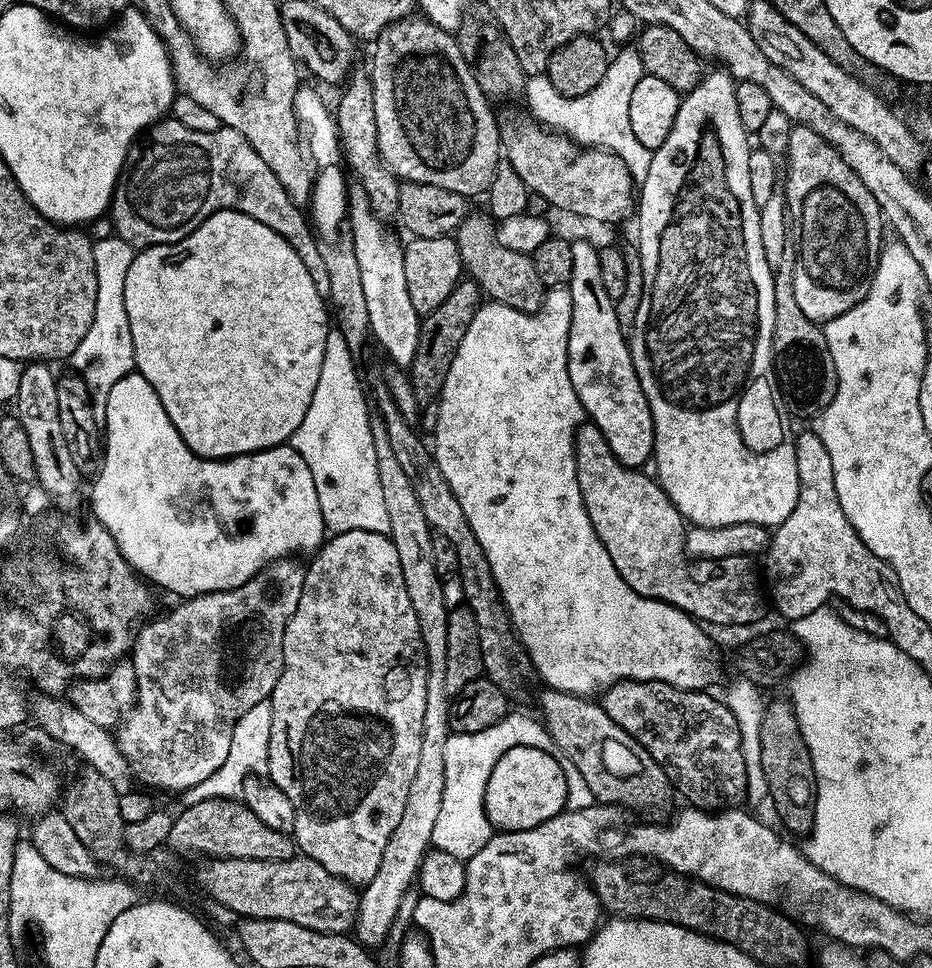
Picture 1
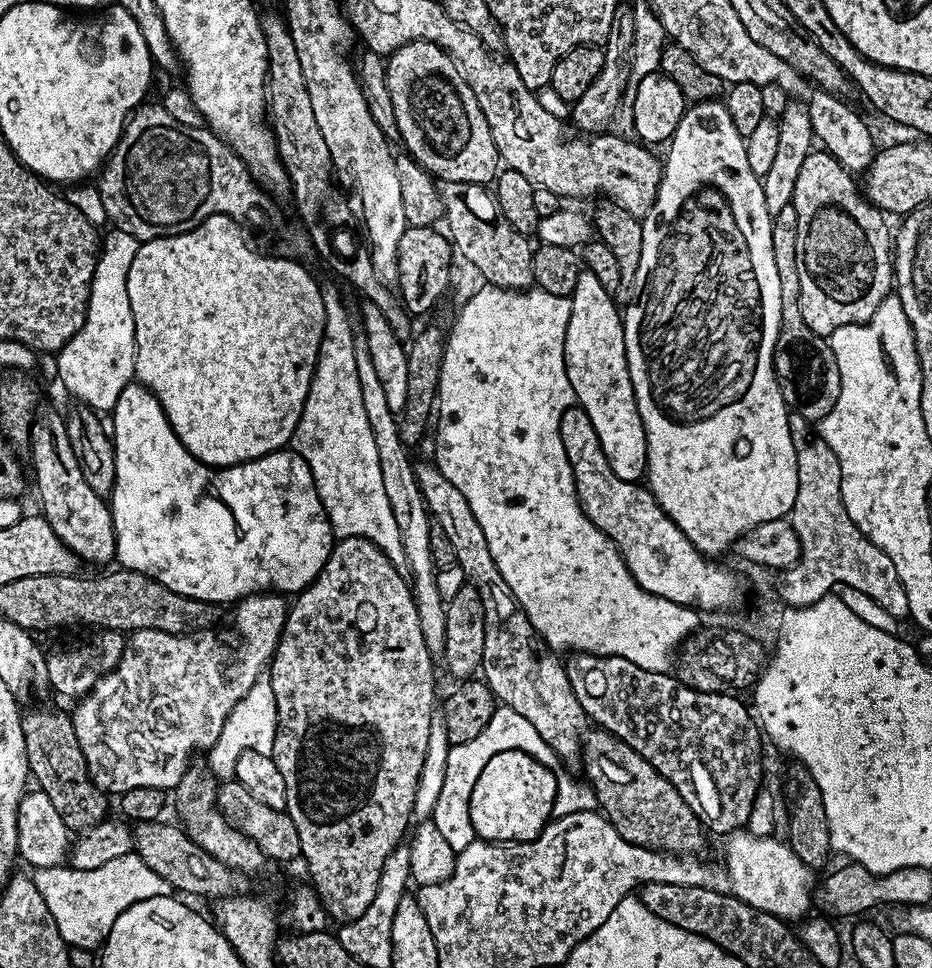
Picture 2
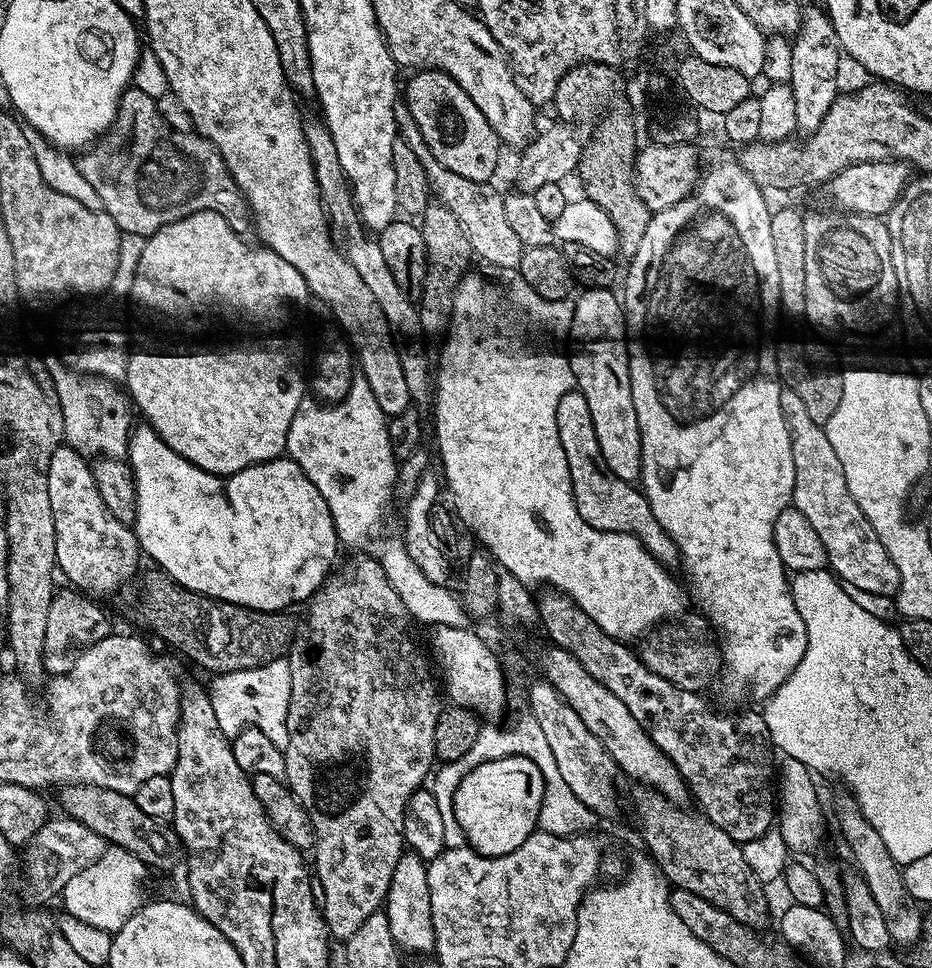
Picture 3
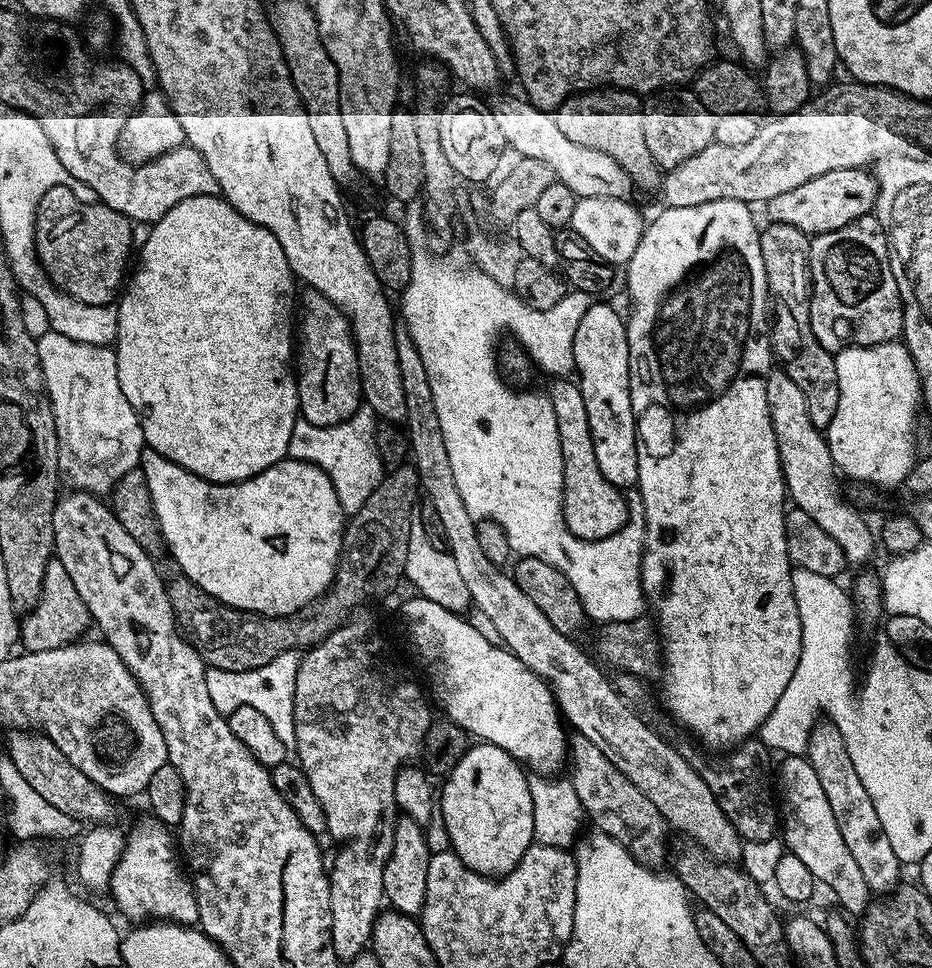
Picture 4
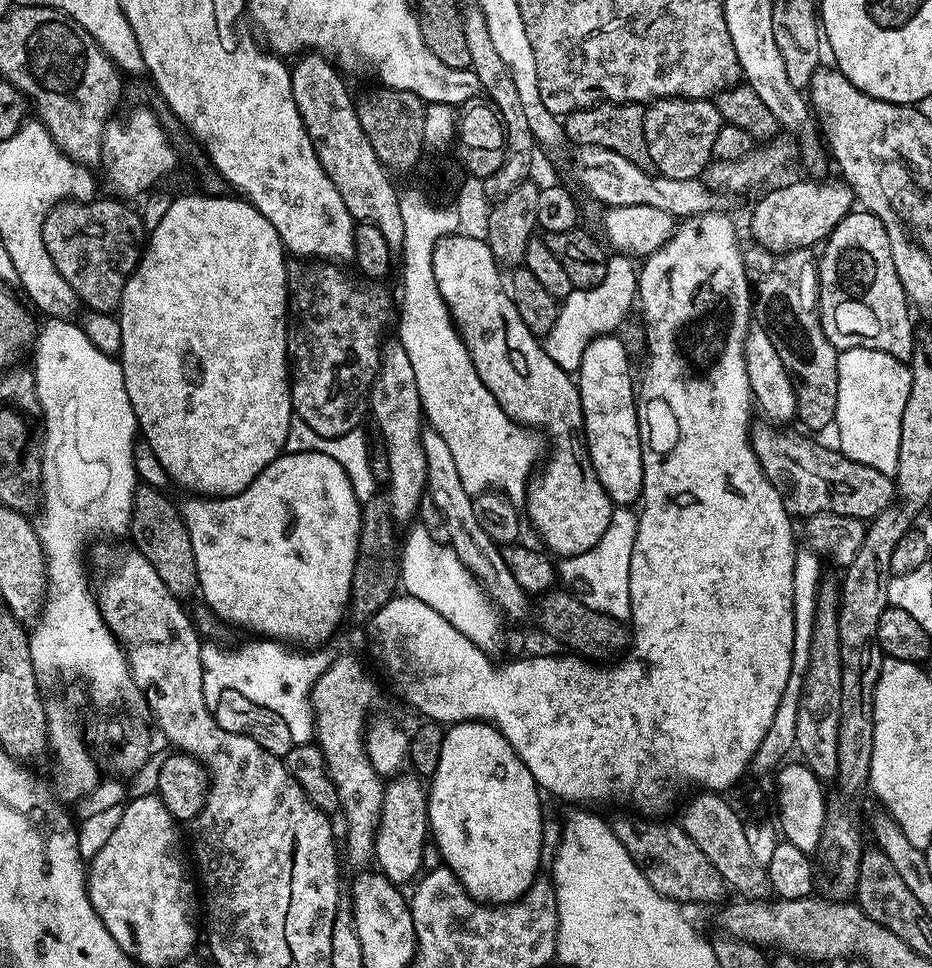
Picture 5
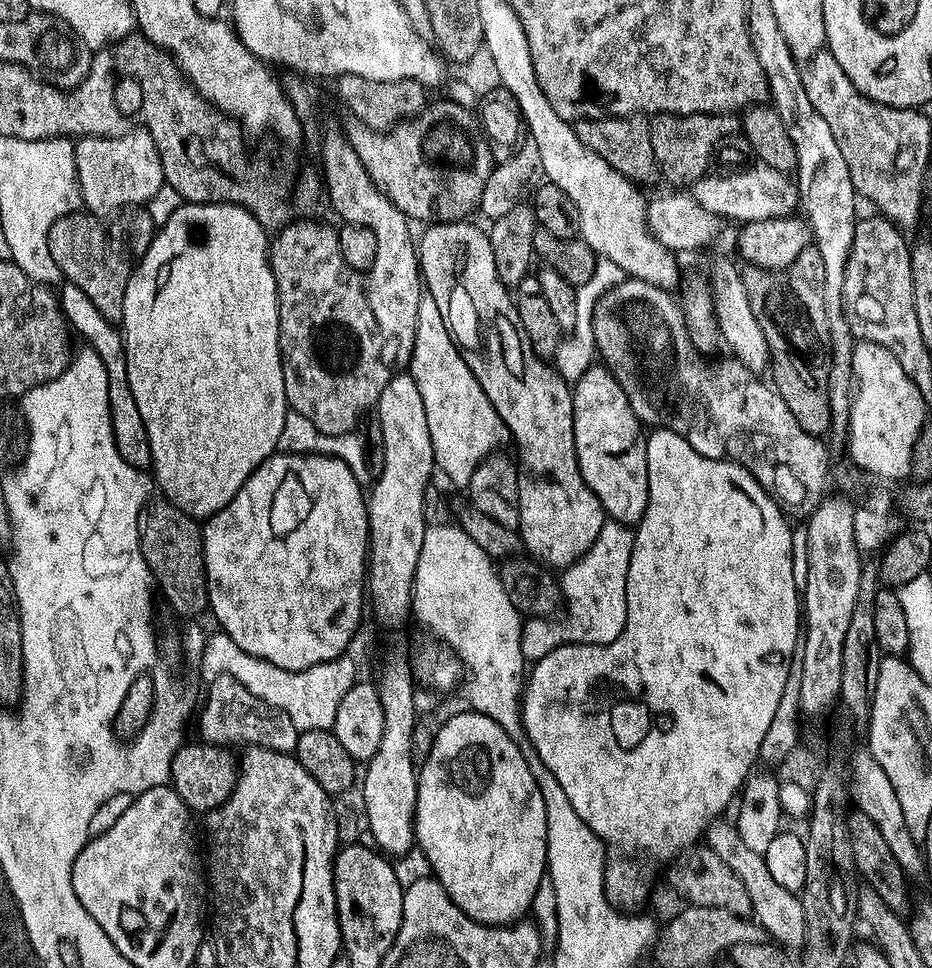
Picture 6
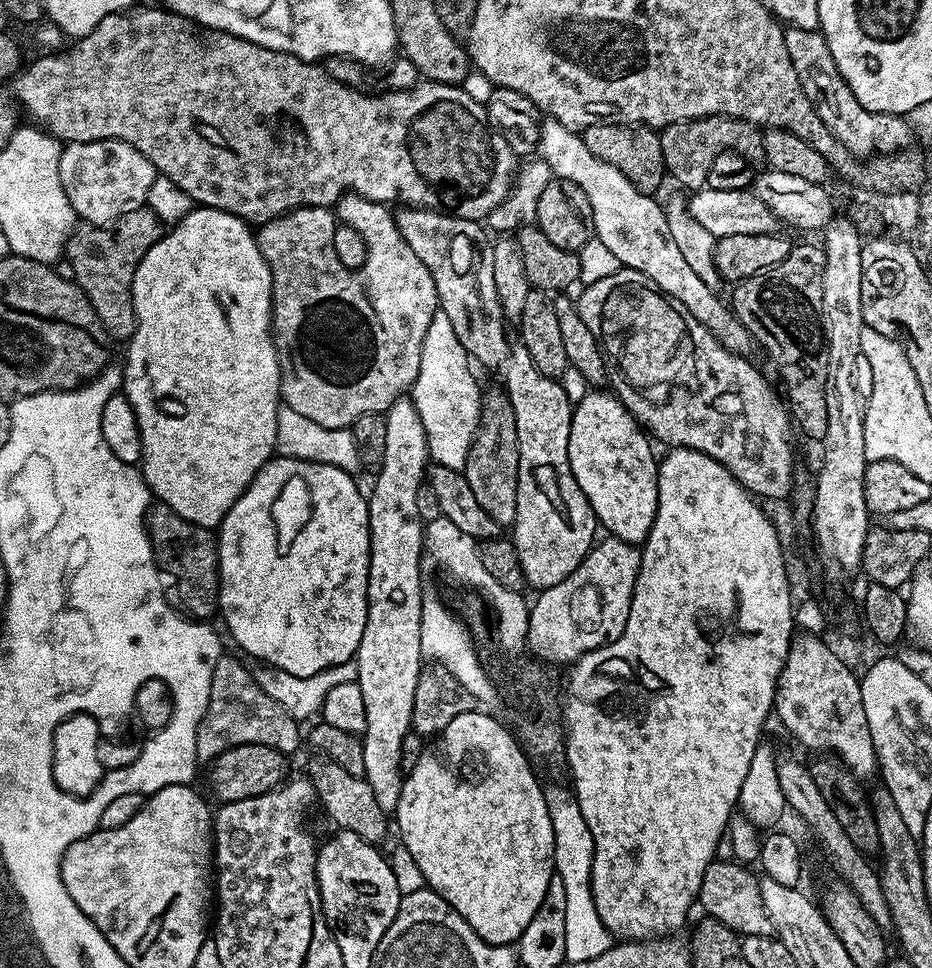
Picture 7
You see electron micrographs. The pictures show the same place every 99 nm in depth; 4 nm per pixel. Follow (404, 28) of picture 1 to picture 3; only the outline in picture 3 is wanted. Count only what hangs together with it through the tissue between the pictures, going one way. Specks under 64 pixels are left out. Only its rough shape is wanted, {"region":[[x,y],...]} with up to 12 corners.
{"region":[[420,70],[402,96],[446,170],[491,181],[502,145],[470,94]]}

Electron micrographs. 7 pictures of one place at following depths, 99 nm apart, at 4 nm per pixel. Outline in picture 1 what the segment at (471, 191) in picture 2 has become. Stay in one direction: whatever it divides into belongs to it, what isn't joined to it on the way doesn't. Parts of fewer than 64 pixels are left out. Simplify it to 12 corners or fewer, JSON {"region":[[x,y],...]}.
{"region":[[491,215],[454,233],[489,301],[538,312],[546,289],[529,253],[506,250]]}

